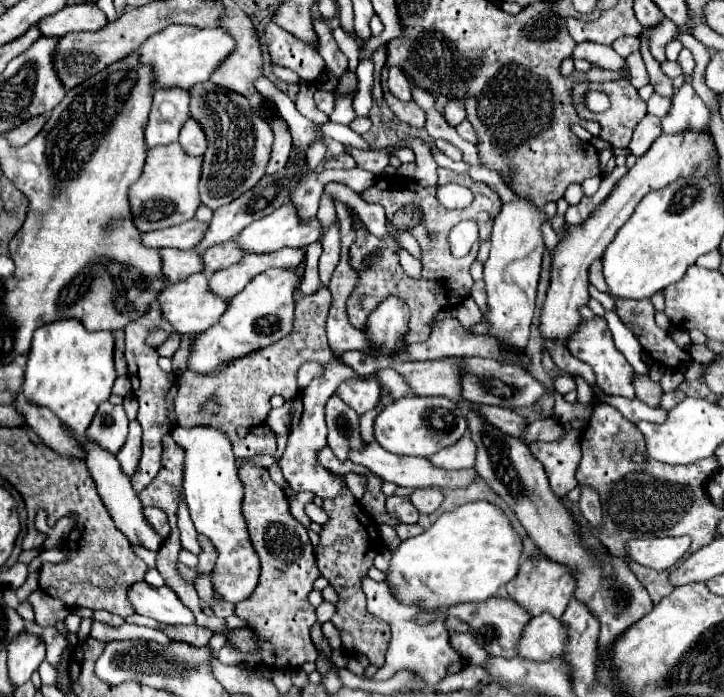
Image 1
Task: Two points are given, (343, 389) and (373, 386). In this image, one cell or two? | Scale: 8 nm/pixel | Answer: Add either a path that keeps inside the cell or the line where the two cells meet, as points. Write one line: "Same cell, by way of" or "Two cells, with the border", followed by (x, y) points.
Same cell, by way of (352, 398)

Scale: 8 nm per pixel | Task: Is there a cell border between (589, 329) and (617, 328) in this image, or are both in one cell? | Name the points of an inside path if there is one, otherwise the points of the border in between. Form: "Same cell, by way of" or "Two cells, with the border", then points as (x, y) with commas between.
Two cells, with the border (604, 317), (612, 333), (616, 348), (627, 357), (628, 362), (636, 370), (637, 375)

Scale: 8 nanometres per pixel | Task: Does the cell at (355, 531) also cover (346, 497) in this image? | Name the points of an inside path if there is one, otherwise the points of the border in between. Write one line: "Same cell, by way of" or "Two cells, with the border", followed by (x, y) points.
Same cell, by way of (343, 516)

